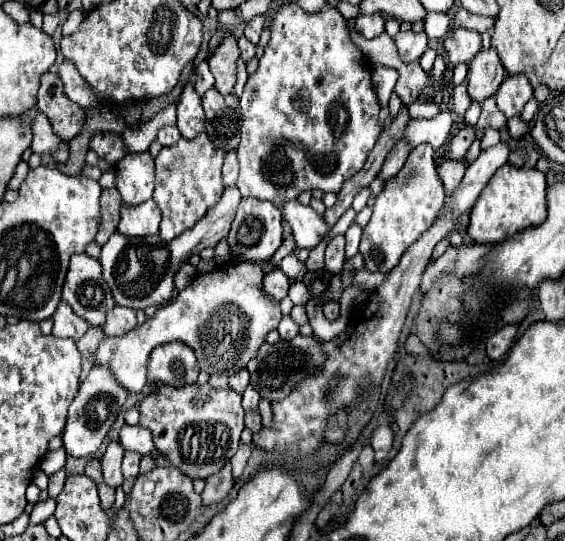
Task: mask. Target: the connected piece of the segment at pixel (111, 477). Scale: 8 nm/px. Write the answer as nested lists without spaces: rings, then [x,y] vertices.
[[[109,442],[101,464],[103,464],[103,480],[113,486],[119,488],[123,484],[123,474],[121,474],[121,460],[123,460],[123,446],[119,442]]]

